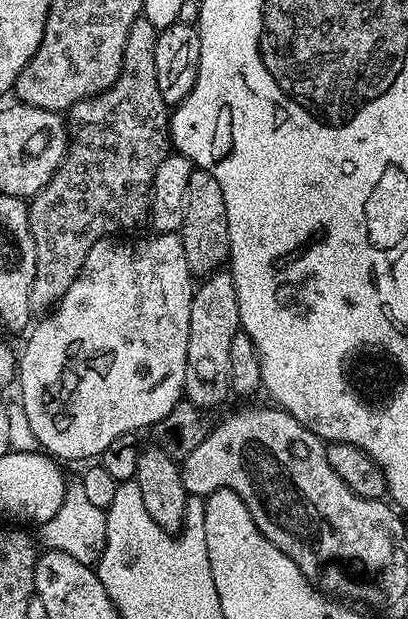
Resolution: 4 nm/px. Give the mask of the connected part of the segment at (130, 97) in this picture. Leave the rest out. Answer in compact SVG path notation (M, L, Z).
M141 16L129 28L129 36L125 40L125 52L123 53L123 63L121 64L119 79L112 84L110 90L102 90L101 93L94 94L92 98L81 100L77 104L73 104L70 108L67 157L64 158L63 163L57 168L57 172L49 180L49 184L45 184L45 188L41 188L41 192L37 192L34 198L30 199L27 207L27 211L29 212L29 228L33 236L35 255L37 256L37 264L33 272L33 288L29 288L29 308L31 309L32 315L46 315L59 305L59 301L65 296L65 292L69 292L69 284L73 284L73 280L77 280L79 269L85 264L85 256L89 252L89 248L93 248L93 244L97 244L97 240L112 237L116 233L115 226L124 226L127 229L124 231L127 232L134 231L131 229L142 218L144 221L148 217L151 209L151 185L153 184L153 176L157 176L157 168L161 168L161 160L166 158L169 153L169 108L165 104L165 100L161 100L161 92L157 89L155 45L158 39L159 35L155 26L149 24L149 20Z

